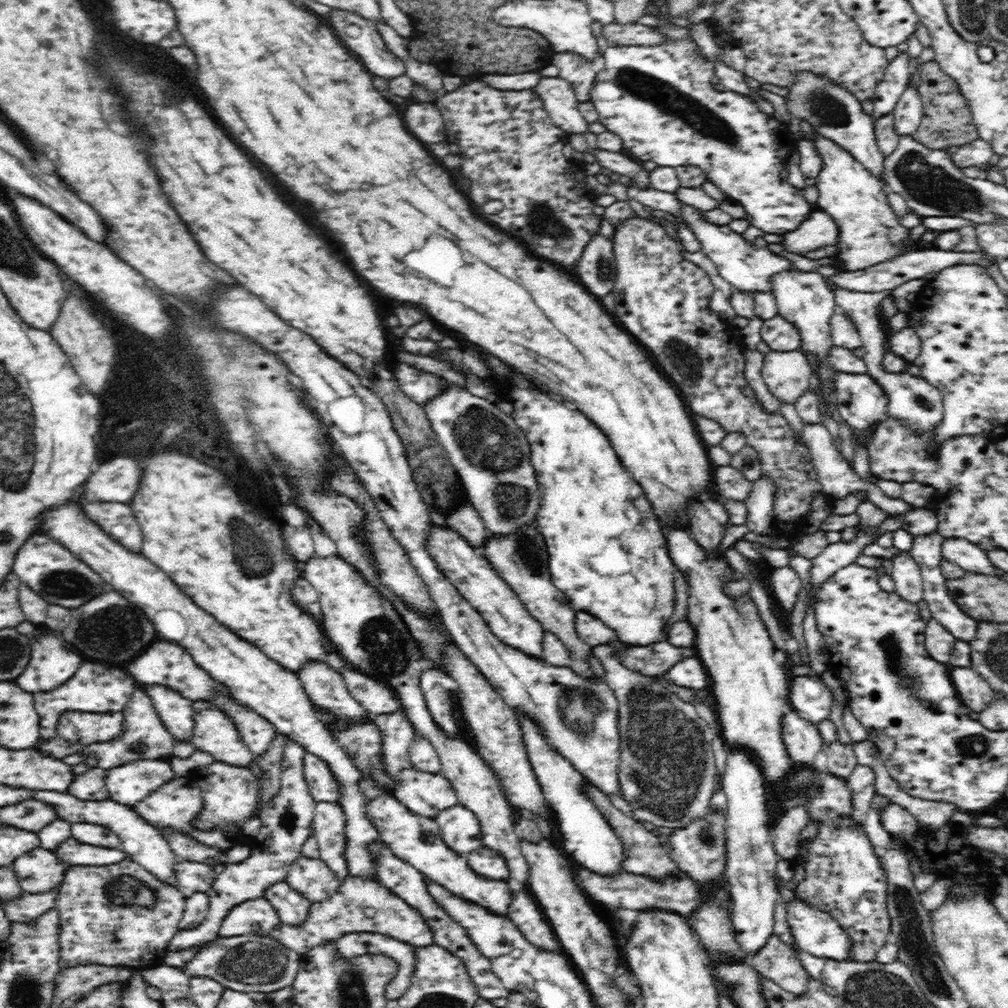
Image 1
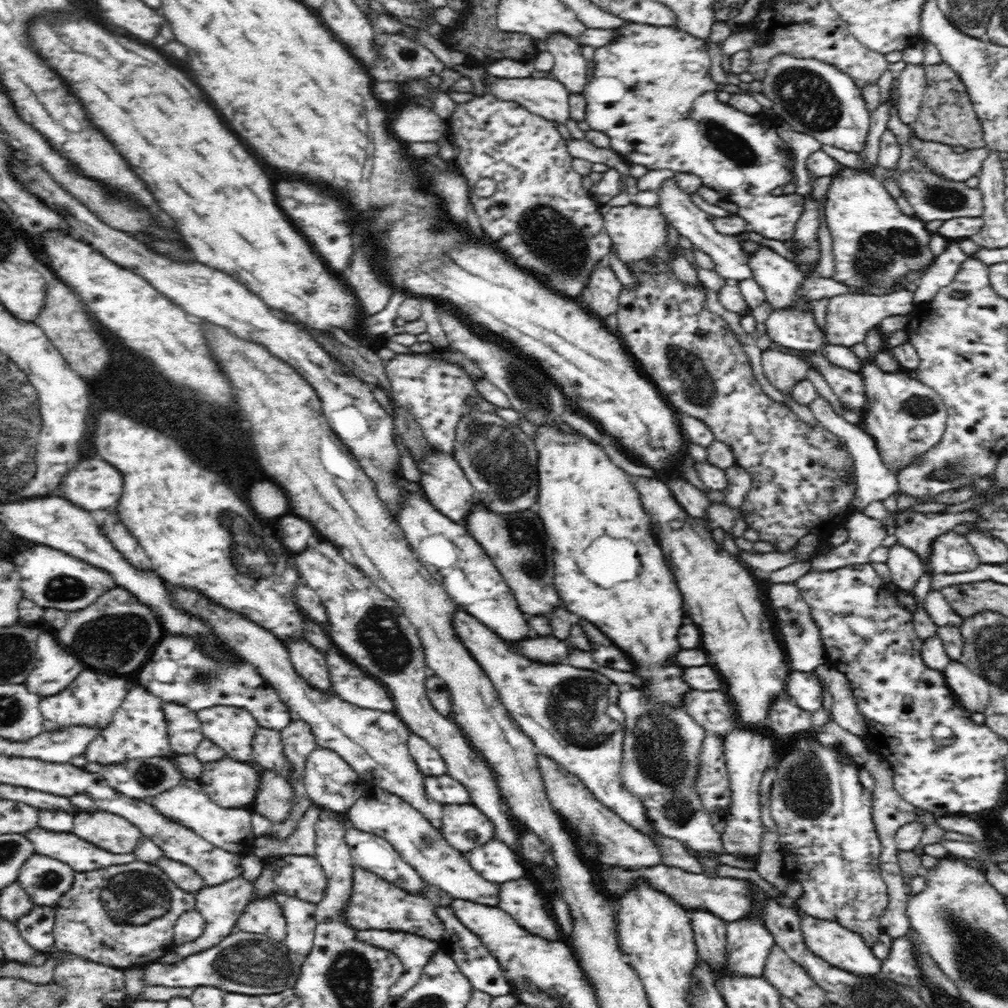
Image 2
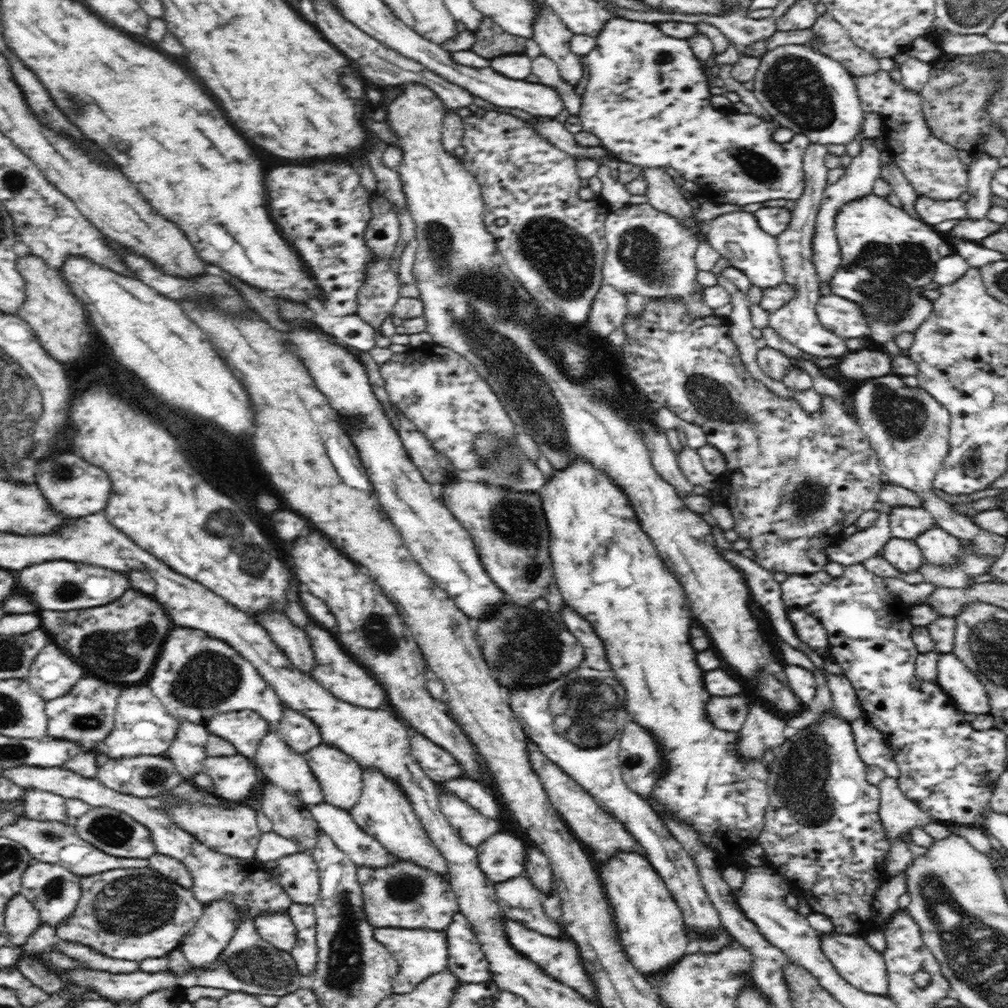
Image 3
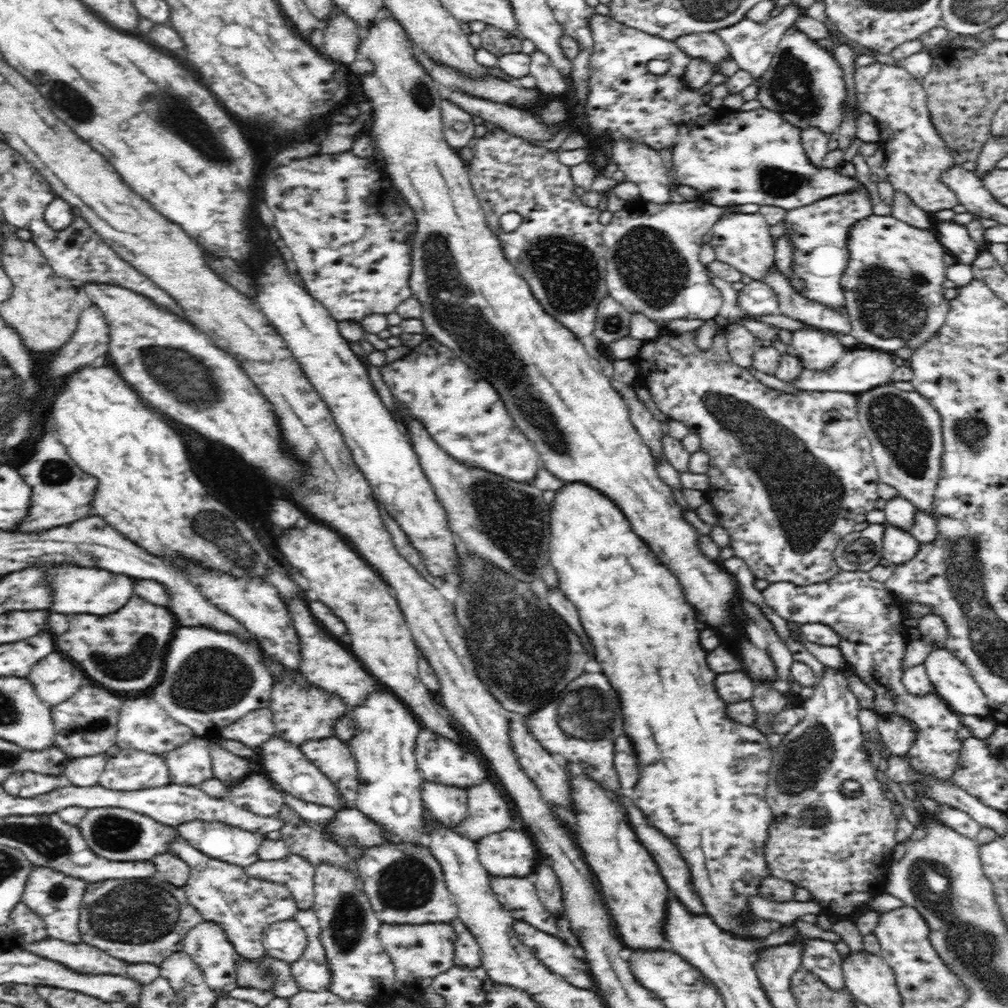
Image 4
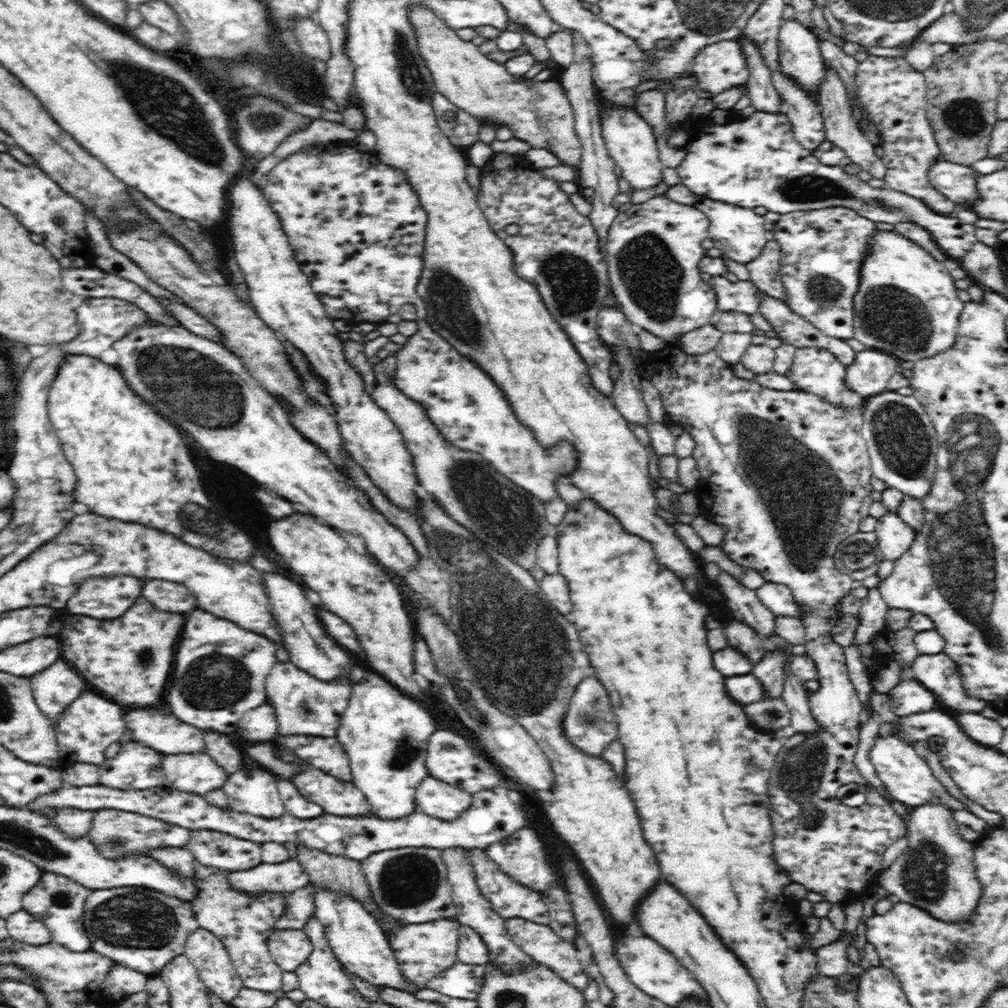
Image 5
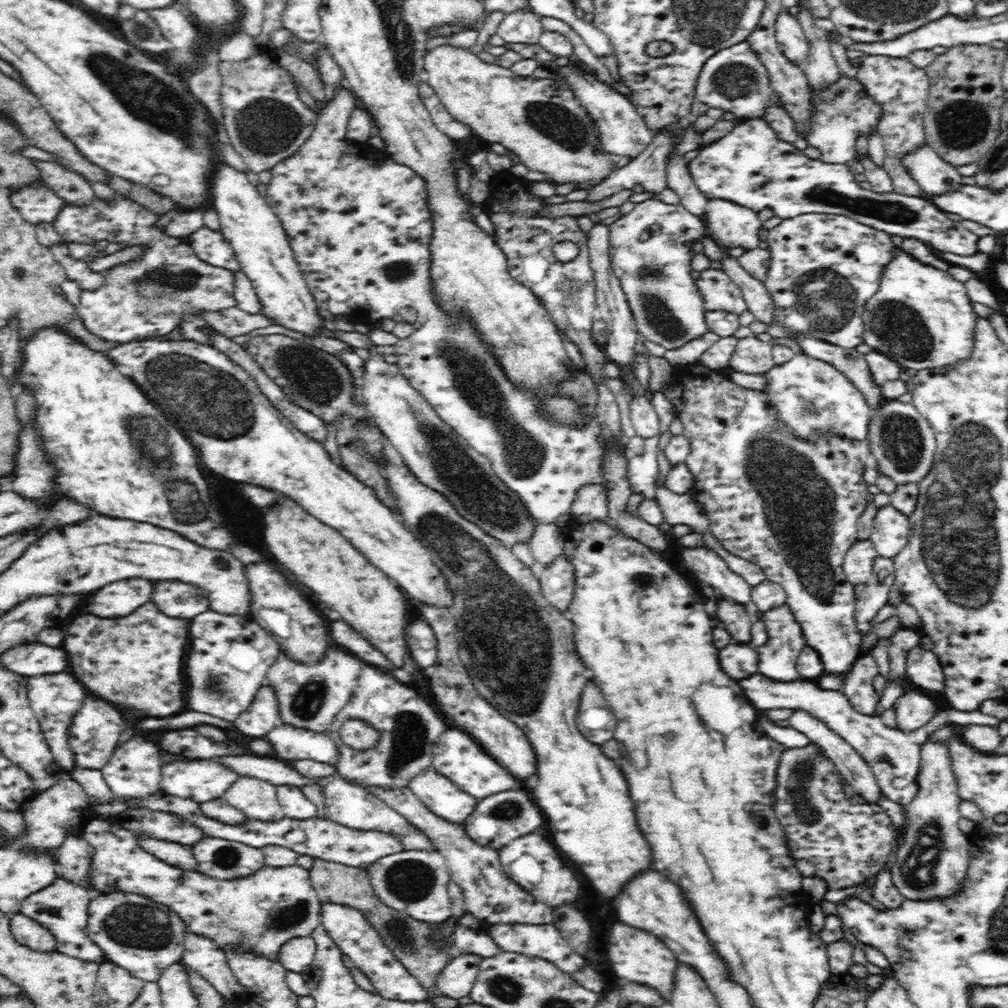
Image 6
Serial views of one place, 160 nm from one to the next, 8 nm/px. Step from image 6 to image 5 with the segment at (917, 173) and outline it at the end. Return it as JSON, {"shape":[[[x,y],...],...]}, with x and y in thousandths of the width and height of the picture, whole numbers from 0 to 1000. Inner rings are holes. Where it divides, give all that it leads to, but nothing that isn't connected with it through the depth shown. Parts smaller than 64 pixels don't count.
{"shape":[[[935,157],[926,161],[920,174],[923,183],[953,206],[961,207],[971,195],[968,180],[962,166],[946,163]]]}

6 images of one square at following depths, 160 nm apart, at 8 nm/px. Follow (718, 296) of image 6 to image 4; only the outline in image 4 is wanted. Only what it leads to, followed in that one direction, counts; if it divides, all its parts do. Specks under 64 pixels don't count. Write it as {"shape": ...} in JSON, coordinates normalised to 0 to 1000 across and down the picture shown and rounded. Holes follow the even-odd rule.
{"shape":[[[747,278],[731,290],[731,299],[734,308],[744,313],[760,313],[773,312],[772,295],[768,287],[755,278]]]}

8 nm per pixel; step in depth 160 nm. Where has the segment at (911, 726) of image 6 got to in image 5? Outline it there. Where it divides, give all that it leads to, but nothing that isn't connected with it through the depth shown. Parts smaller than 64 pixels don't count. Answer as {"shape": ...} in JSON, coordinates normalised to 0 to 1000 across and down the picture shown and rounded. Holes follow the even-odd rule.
{"shape":[[[906,672],[894,675],[880,688],[883,704],[889,710],[927,705],[930,691]]]}

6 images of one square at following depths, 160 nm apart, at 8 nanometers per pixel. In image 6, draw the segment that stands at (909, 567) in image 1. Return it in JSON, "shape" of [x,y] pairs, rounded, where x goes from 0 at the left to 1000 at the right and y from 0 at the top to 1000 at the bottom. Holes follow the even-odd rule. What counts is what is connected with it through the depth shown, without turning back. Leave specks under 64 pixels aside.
{"shape":[[[883,500],[870,507],[862,535],[873,552],[887,554],[900,541],[904,526],[902,514]]]}

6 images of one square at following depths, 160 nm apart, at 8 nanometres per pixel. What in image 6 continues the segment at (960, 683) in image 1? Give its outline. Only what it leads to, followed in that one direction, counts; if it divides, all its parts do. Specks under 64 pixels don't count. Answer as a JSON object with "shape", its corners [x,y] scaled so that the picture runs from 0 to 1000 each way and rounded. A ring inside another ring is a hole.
{"shape":[[[913,640],[905,642],[899,650],[900,675],[921,688],[933,692],[938,686],[935,660],[931,652]]]}

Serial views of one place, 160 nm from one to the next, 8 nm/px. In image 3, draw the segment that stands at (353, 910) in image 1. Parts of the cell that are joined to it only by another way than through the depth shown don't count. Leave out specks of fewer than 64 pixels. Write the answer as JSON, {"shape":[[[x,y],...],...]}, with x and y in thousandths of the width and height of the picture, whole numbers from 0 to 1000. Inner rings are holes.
{"shape":[[[395,851],[391,857],[382,860],[356,859],[354,860],[354,872],[360,885],[359,893],[363,912],[372,921],[419,921],[437,925],[442,923],[449,910],[455,905],[454,892],[442,870],[409,854]]]}

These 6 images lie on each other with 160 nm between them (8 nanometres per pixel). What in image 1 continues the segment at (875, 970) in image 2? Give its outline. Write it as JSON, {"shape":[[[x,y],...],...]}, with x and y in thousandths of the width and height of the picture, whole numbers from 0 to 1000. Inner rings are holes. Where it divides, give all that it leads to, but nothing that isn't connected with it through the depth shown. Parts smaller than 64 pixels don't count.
{"shape":[[[790,889],[787,894],[780,896],[780,907],[780,912],[788,929],[790,938],[795,943],[811,950],[844,953],[845,934],[823,906],[817,906],[814,902],[794,893]]]}

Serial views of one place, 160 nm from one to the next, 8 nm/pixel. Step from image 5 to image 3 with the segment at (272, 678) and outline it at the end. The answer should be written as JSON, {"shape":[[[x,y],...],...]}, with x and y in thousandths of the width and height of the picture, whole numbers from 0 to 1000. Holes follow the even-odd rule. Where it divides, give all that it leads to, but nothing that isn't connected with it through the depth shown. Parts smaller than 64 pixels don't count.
{"shape":[[[280,698],[280,712],[269,721],[289,743],[302,748],[319,738],[315,719],[304,709]]]}

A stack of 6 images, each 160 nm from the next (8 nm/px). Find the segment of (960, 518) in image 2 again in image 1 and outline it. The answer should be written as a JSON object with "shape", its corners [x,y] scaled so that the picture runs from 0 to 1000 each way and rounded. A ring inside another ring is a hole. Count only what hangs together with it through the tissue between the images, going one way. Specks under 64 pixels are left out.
{"shape":[[[931,526],[925,527],[920,531],[908,531],[905,543],[902,549],[912,560],[916,574],[916,596],[919,597],[924,611],[929,614],[940,627],[943,627],[948,634],[961,638],[966,632],[970,618],[966,612],[958,609],[951,599],[940,588],[938,577],[934,564],[934,540],[938,534],[931,529]]]}

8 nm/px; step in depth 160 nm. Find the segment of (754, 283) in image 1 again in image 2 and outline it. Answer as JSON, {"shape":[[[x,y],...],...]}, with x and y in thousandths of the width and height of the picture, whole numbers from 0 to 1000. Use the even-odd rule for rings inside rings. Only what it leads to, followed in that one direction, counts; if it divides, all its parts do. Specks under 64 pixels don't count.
{"shape":[[[668,178],[660,179],[652,188],[652,205],[662,216],[662,220],[673,228],[676,234],[683,236],[690,247],[704,253],[708,261],[708,267],[718,275],[723,281],[729,282],[738,277],[746,277],[747,272],[742,264],[741,258],[744,251],[738,250],[734,243],[734,237],[721,232],[714,232],[707,220],[702,217],[702,212],[698,211],[690,202],[685,198],[685,193],[677,189]]]}

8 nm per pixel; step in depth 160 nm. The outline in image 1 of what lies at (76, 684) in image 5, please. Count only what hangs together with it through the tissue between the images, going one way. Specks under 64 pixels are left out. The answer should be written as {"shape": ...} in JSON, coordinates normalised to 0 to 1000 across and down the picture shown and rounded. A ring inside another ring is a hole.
{"shape":[[[40,625],[32,633],[28,663],[14,677],[29,688],[48,687],[69,675],[79,659],[81,653],[69,647],[62,633],[50,625]]]}

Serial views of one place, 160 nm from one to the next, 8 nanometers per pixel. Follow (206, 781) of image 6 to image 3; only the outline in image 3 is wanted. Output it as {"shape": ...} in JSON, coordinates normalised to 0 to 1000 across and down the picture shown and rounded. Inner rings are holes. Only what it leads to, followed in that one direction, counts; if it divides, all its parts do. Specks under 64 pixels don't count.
{"shape":[[[178,714],[177,717],[177,727],[171,734],[165,750],[173,757],[178,770],[183,774],[190,774],[190,770],[194,770],[202,762],[202,740],[207,727],[204,722],[186,714]]]}

